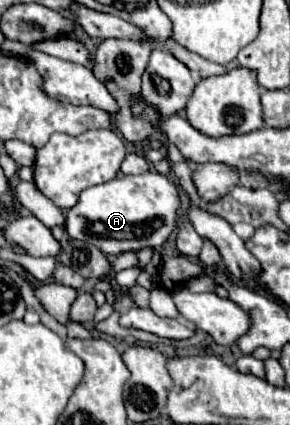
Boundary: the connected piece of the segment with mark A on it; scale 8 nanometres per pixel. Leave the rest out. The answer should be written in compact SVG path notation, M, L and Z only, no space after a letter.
M148 169L142 175L124 175L82 191L80 201L66 213L64 227L72 239L94 243L108 255L146 247L160 249L176 227L178 207L180 195L176 185L156 169Z

